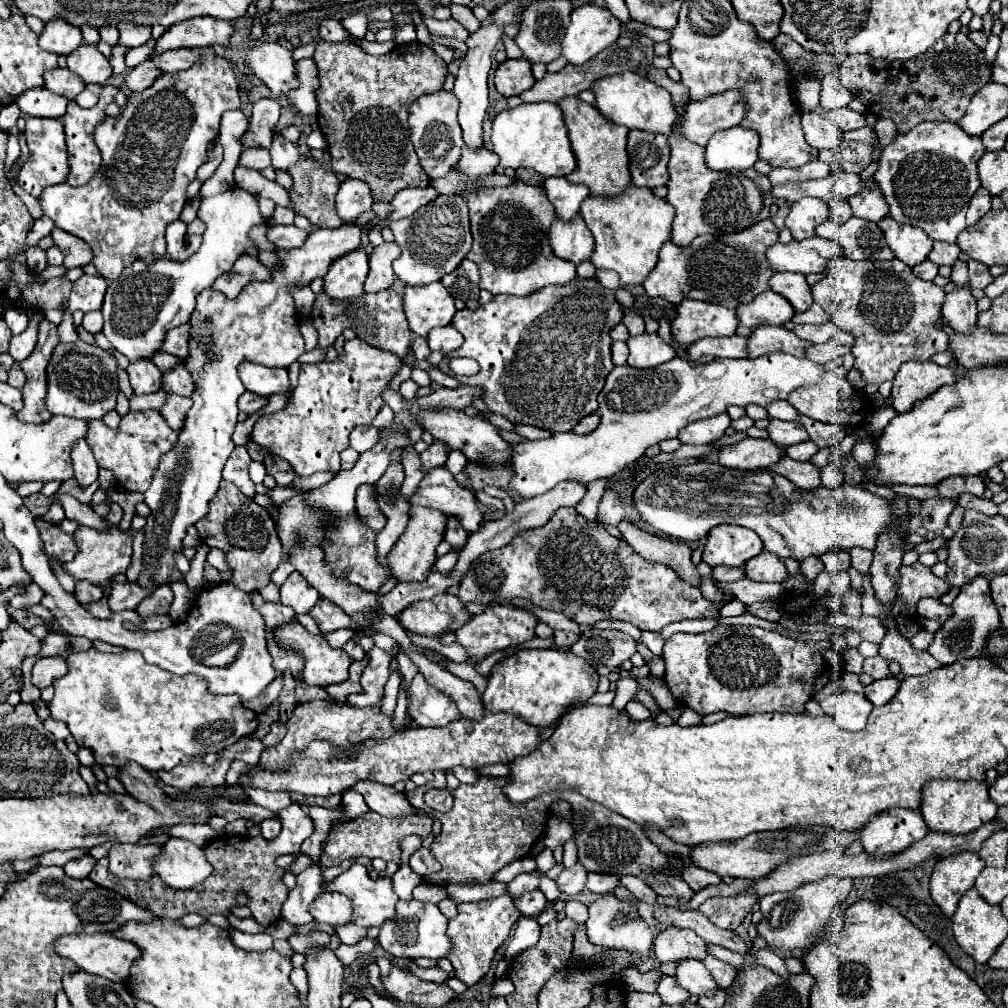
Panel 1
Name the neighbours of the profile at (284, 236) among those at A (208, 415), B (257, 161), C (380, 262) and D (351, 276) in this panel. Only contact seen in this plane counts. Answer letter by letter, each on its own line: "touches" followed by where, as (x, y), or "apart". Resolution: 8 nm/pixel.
A: touches (282, 249)
B: apart
C: apart
D: apart

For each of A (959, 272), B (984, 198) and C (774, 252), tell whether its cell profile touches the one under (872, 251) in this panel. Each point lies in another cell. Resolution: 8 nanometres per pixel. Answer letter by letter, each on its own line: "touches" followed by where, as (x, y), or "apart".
A: apart
B: apart
C: touches (833, 241)

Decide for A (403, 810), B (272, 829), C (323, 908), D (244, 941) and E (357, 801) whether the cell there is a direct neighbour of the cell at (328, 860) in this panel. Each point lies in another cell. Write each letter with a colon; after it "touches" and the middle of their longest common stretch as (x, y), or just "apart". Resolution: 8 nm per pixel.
A: touches (393, 817)
B: apart
C: apart
D: apart
E: touches (352, 819)

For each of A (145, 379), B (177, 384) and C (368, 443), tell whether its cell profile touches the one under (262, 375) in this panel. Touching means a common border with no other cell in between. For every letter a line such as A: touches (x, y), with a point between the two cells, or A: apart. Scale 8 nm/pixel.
A: apart
B: apart
C: apart

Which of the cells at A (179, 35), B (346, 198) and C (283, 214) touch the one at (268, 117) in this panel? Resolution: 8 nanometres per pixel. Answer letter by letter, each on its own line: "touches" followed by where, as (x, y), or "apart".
A: apart
B: apart
C: apart

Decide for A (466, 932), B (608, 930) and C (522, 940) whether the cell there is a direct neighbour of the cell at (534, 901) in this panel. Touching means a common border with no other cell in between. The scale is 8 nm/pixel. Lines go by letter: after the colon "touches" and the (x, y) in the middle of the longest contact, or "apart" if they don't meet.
A: touches (517, 908)
B: apart
C: touches (528, 916)

